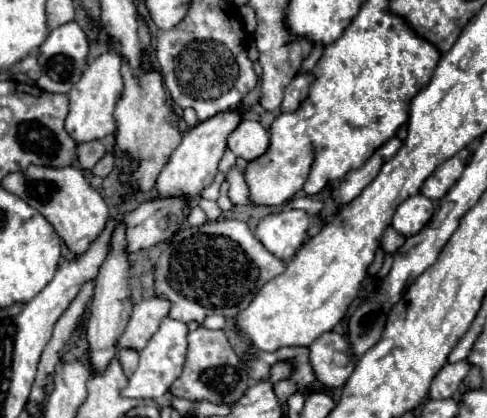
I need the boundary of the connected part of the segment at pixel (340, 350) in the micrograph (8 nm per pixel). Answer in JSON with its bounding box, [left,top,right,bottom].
[310,332,356,386]

